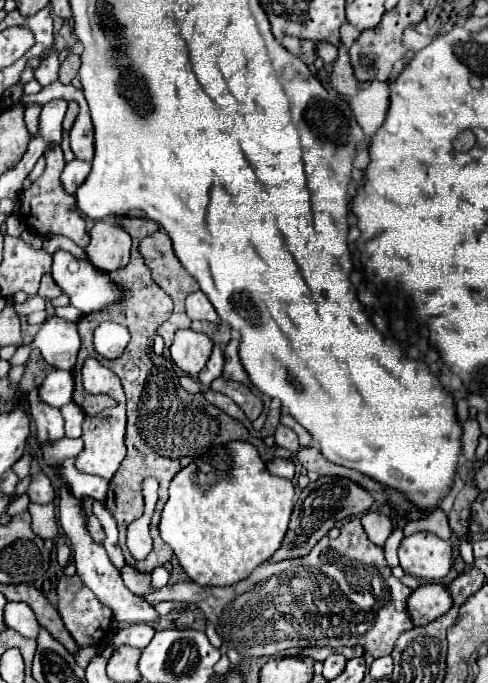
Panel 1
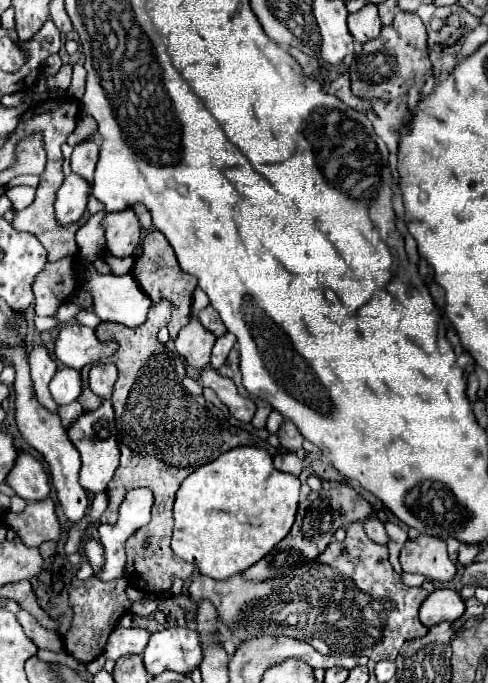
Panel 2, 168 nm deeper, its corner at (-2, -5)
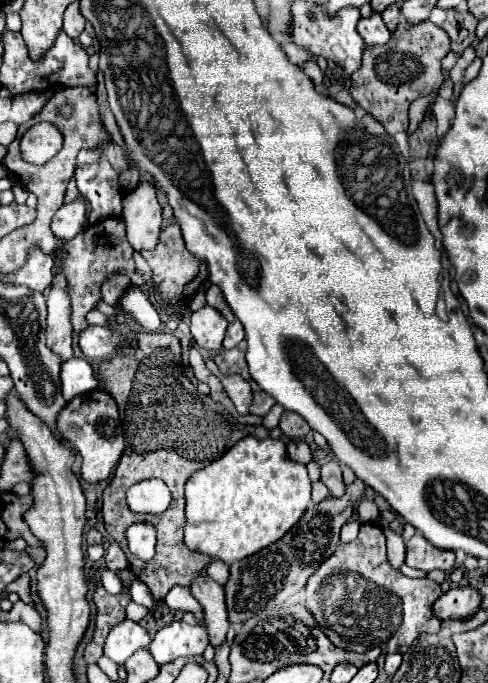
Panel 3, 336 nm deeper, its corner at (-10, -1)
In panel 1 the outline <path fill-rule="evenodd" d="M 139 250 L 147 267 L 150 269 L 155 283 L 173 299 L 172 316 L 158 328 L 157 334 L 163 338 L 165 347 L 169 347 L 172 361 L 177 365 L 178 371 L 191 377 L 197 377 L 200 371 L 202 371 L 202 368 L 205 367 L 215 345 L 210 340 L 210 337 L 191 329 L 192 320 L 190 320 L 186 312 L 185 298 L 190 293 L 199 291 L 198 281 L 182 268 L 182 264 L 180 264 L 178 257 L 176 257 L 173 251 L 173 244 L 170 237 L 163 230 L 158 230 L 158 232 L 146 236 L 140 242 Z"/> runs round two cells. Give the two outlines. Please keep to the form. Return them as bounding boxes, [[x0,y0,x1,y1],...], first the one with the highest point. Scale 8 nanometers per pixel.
[[139,230,199,347],[169,328,214,377]]

